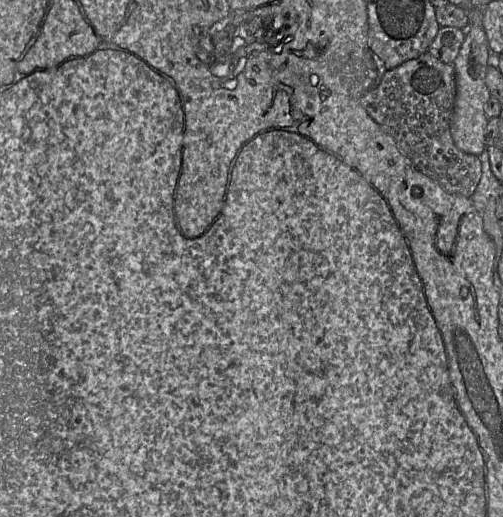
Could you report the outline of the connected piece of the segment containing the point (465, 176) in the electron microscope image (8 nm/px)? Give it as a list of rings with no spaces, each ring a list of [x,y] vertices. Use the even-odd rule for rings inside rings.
[[[427,51],[385,71],[378,84],[361,97],[361,103],[420,172],[445,191],[470,198],[481,178],[481,162],[454,144],[450,119],[455,97],[453,64],[443,63]]]

